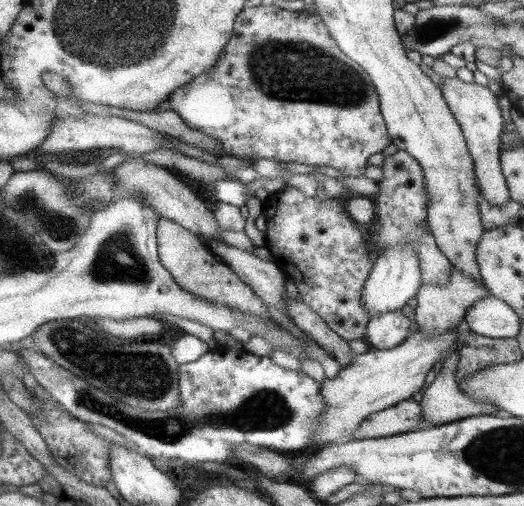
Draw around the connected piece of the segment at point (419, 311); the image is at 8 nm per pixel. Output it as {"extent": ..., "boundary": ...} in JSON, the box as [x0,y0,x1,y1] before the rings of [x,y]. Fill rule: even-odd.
{"extent":[415,269,489,336],"boundary":[[[452,269],[448,284],[422,284],[417,293],[418,304],[415,309],[416,326],[418,332],[426,332],[428,336],[432,334],[440,334],[446,332],[454,326],[461,325],[466,311],[480,299],[484,299],[489,295],[489,290],[484,283],[468,274],[464,274],[462,270]]]}

